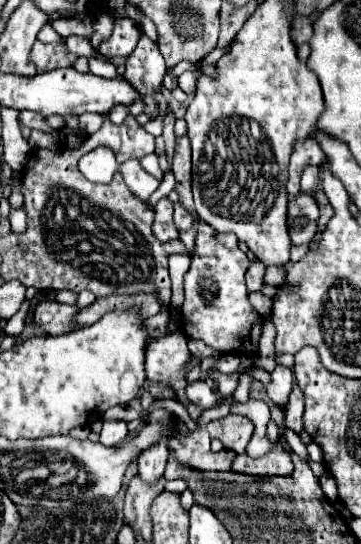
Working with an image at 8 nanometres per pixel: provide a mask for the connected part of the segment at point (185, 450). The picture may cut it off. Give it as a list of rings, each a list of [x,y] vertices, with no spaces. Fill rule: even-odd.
[[[231,395],[228,396],[221,405],[208,409],[200,415],[198,429],[192,431],[188,437],[170,439],[170,449],[176,453],[176,459],[180,463],[196,469],[204,469],[204,471],[228,471],[232,467],[236,453],[230,449],[222,449],[214,453],[210,449],[210,435],[206,425],[212,419],[221,419],[230,414],[234,402],[234,398]]]

